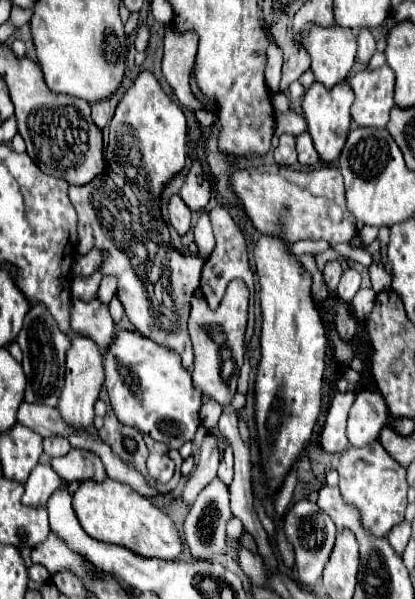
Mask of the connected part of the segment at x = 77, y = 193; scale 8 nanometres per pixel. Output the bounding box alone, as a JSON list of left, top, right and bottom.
[69,74,205,370]

